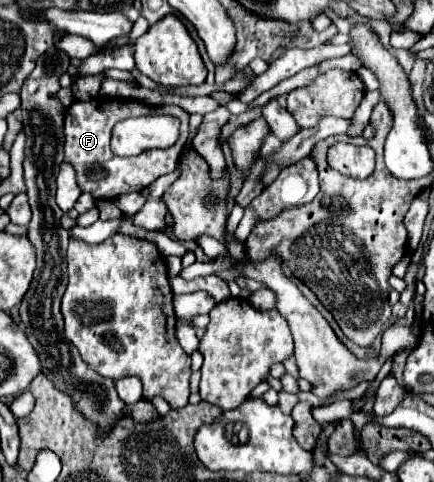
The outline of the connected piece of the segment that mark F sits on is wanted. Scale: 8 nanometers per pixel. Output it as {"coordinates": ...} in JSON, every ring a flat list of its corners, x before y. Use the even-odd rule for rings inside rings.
{"coordinates":[[93,98,89,102,75,100,67,108,65,114,65,162,71,162,77,170,77,184,83,192,93,194,95,200,113,200,121,194,129,192,141,192,151,182,155,182,159,176,169,174,177,168,181,152,185,142,189,140,189,114,179,106,157,106,155,114,171,114,181,120,181,136,179,142,169,150,147,150,133,158,121,158,111,152,109,140,111,130,119,120,131,118,131,116,143,116,153,114,153,108,135,102,135,100,107,100,107,98]]}

